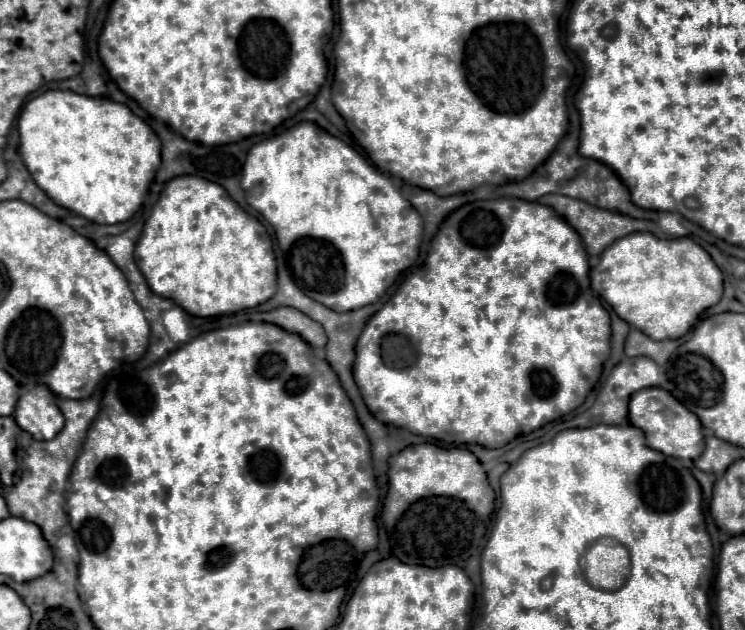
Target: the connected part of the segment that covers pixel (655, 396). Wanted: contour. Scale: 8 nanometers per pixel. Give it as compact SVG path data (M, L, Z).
M648 387L636 391L630 399L630 423L646 433L648 447L662 451L664 455L692 461L698 459L698 455L702 455L704 435L700 419L692 411L688 411L682 403L678 403L678 399L674 399L666 389Z

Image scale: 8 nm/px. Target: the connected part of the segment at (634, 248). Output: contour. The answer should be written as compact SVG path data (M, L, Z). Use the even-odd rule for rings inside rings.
M630 233L614 241L600 255L598 267L590 271L592 289L618 313L620 319L646 331L652 339L678 339L690 331L698 315L722 297L722 271L712 257L690 237L658 239L652 233Z

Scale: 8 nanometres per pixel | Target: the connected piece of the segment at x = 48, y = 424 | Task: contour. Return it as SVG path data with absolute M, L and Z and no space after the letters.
M36 385L18 399L14 419L38 441L54 439L64 427L64 415L56 405L56 395L46 385Z

